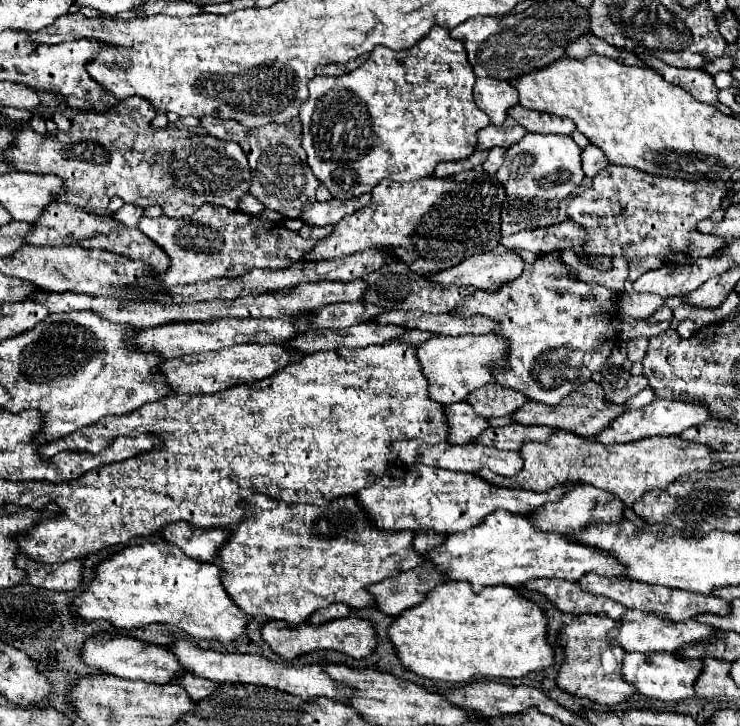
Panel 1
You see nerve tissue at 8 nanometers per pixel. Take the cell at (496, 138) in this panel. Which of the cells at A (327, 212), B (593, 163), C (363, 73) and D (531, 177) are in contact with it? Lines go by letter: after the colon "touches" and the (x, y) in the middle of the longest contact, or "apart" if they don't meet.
A: apart
B: apart
C: touches (477, 135)
D: touches (518, 141)

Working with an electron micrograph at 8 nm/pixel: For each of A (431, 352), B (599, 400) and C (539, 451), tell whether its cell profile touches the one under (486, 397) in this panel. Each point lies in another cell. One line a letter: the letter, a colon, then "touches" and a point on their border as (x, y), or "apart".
A: touches (478, 388)
B: touches (520, 408)
C: apart

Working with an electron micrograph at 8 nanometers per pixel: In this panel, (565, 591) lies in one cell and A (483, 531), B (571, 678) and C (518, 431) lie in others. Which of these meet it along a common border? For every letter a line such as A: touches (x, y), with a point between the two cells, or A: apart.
A: touches (549, 577)
B: touches (596, 613)
C: apart

